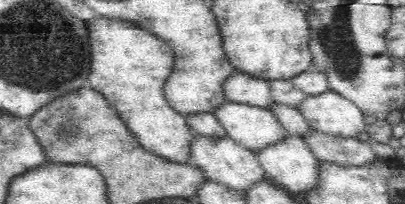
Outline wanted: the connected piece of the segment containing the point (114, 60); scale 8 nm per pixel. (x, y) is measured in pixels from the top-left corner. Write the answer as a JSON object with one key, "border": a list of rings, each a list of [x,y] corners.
{"border":[[[93,20],[89,22],[89,34],[91,34],[90,47],[93,56],[93,70],[89,76],[91,88],[105,96],[147,152],[177,164],[188,164],[192,159],[192,144],[197,134],[185,117],[169,106],[164,91],[165,83],[173,74],[176,59],[174,50],[155,35],[141,32],[137,28],[129,28],[129,24],[121,24],[119,20],[111,20],[111,22]]]}

